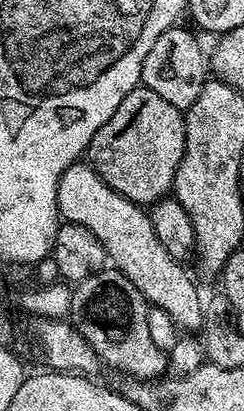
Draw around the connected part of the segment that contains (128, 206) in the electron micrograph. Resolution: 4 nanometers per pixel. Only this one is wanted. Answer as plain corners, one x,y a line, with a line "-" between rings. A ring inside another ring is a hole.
76,163
61,175
57,187
57,207
60,218
64,222
89,227
89,231
93,231
93,235
97,235
101,247
105,247
108,262
123,273
125,279
129,279
129,283
133,283
133,287
137,287
137,291
141,291
148,306
156,305
161,307
161,311
168,312
169,319
173,319
173,323
181,331
202,330
205,312
204,298
199,298
199,289
195,286
194,279
183,270
184,266
176,257
169,255
169,251
165,251
164,245
161,244
161,239
157,239
157,231
153,231
153,223
144,206
137,205
135,202
125,199
125,195
113,191
113,187
109,187
109,183
105,183
99,178
97,171
93,171
90,164

